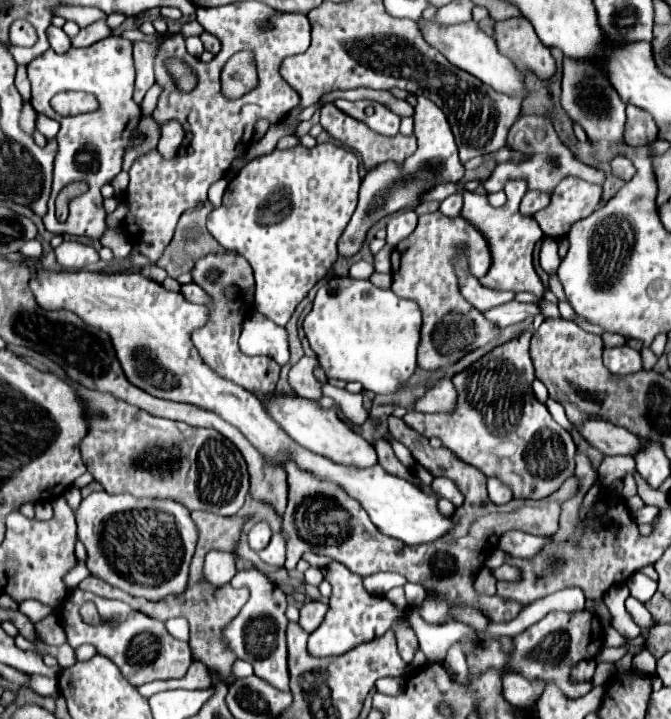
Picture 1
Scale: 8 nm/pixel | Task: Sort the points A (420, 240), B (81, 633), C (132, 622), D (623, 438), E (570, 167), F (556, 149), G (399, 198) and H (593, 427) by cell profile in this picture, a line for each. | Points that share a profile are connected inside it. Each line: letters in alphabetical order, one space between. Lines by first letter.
A
B C
D H
E F
G

